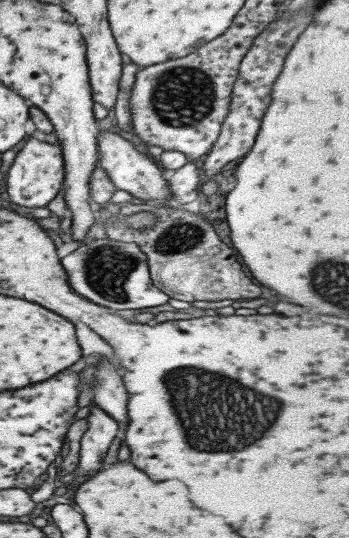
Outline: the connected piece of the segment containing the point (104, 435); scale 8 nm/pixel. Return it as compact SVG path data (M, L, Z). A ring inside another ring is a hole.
M94 402L90 405L92 405L92 409L86 417L86 419L88 419L88 430L86 430L84 436L81 438L79 463L74 472L74 474L80 474L80 476L92 476L92 474L96 474L96 472L102 468L104 465L102 461L106 458L106 452L108 452L110 444L114 442L114 438L116 438L116 434L118 434L118 423L116 420L107 412L104 412L102 408L98 408Z

